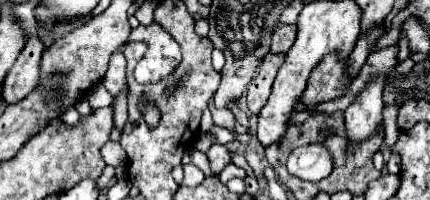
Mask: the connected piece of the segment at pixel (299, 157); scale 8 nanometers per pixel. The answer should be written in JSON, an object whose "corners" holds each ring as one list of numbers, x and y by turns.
{"corners":[[311,143,291,151,287,171,303,181,321,181,333,169,333,157,323,143]]}

